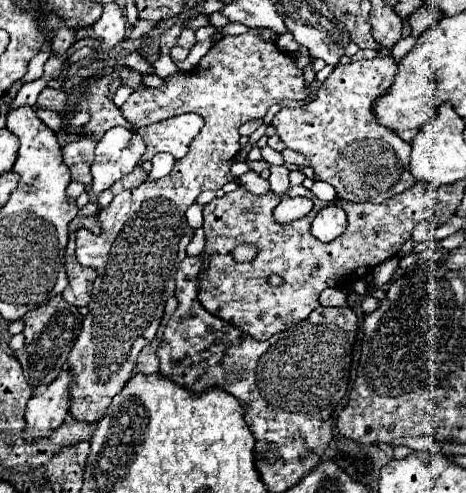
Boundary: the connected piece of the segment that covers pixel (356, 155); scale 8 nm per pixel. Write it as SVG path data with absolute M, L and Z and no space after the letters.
M391 56L351 62L345 66L335 66L333 74L317 90L317 98L301 108L283 108L275 114L273 126L277 128L279 138L287 148L301 152L309 166L315 170L315 178L331 184L337 190L337 196L349 202L383 202L401 190L407 190L415 178L409 172L409 152L411 146L403 142L393 130L381 126L375 118L373 106L395 82L397 62Z

